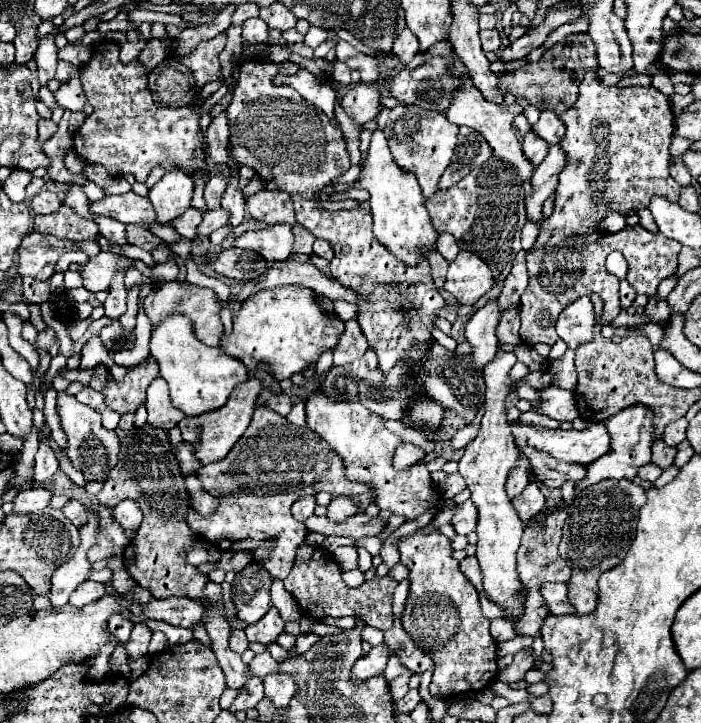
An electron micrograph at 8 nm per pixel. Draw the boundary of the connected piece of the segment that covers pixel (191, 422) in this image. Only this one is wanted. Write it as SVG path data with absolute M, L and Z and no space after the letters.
M249 377L245 383L241 383L233 391L231 399L223 407L219 407L215 411L201 413L199 417L195 415L195 417L181 419L179 427L181 427L181 433L183 433L183 441L187 441L195 447L195 455L197 455L197 459L203 461L203 465L223 459L233 449L235 441L239 441L239 437L247 431L247 425L251 423L253 409L255 409L255 403L257 403L261 389L263 389L261 381L257 377Z

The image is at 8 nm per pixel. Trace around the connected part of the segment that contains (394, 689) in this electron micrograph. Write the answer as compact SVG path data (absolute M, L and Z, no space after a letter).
M405 671L401 677L397 677L389 687L391 687L391 695L393 695L393 701L399 701L399 699L403 699L405 697L405 693L409 691L409 687L407 687L407 683L409 683L409 677L411 677L413 673L411 671Z

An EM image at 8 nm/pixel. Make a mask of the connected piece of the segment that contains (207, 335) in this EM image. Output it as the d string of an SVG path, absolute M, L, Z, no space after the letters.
M171 281L167 285L153 287L153 291L145 297L145 307L147 307L145 313L149 315L153 325L157 325L161 321L161 317L165 317L167 313L185 313L195 325L195 335L205 345L209 345L209 347L219 347L221 345L221 335L223 335L221 303L211 289L199 287L199 285L193 285L193 283L187 283L187 281Z

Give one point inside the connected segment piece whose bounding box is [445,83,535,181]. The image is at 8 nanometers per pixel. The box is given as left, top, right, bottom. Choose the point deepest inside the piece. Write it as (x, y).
(495, 122)

